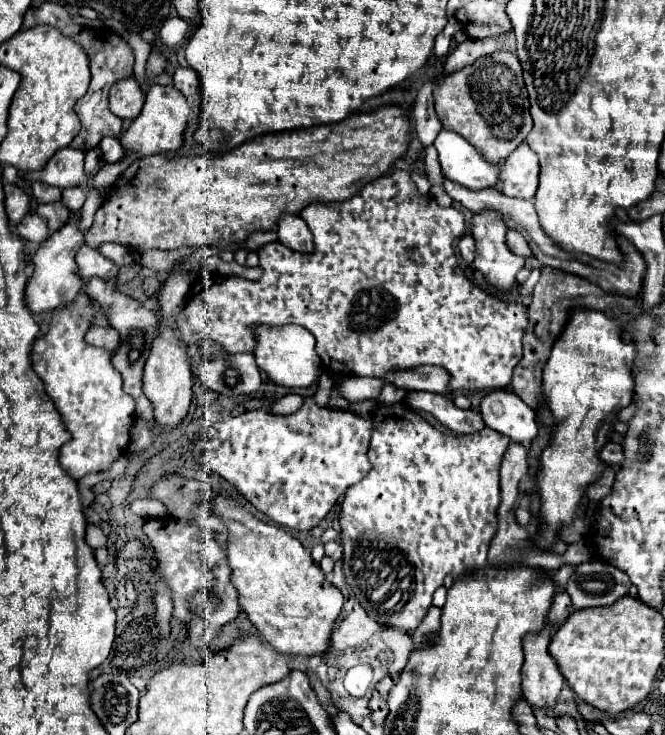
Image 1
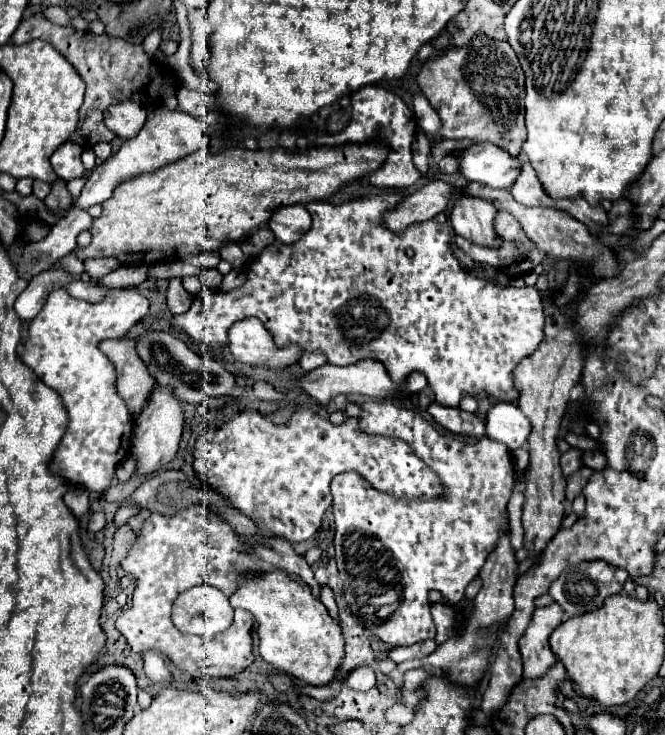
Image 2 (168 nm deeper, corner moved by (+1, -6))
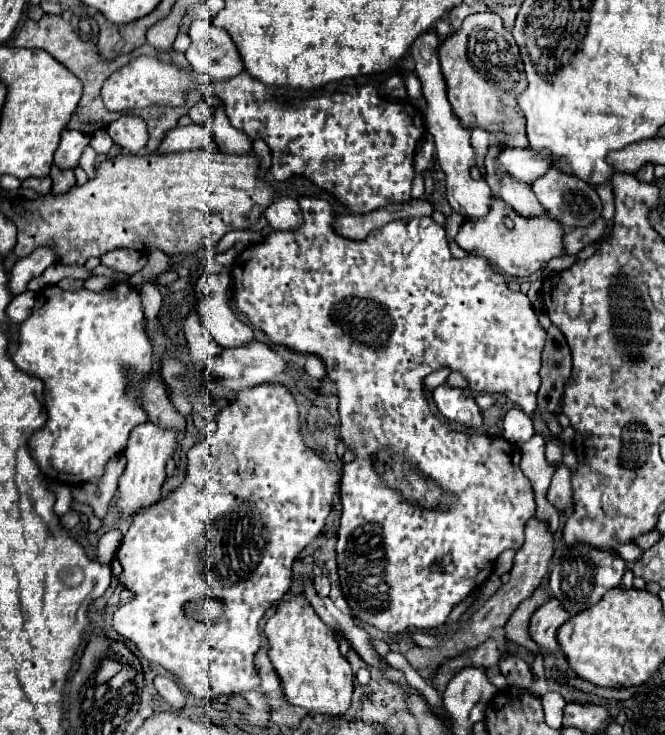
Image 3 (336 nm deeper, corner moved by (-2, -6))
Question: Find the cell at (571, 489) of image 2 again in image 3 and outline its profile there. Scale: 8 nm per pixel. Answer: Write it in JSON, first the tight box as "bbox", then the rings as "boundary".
{"bbox":[547,465,573,511],"boundary":[[[559,465],[557,473],[551,479],[547,499],[555,509],[563,511],[567,507],[573,507],[573,497],[571,495],[573,495],[573,491],[571,491],[571,471],[565,465]]]}

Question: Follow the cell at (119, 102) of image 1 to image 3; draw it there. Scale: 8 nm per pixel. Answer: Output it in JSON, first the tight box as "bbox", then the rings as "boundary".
{"bbox":[107,115,149,153],"boundary":[[[121,115],[117,121],[113,121],[107,127],[107,133],[117,145],[133,153],[139,153],[147,145],[147,137],[149,137],[145,121],[137,115]]]}

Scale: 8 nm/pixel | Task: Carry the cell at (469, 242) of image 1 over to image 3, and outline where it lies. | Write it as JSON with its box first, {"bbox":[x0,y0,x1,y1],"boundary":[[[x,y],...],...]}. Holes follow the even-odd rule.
{"bbox":[455,199,567,279],"boundary":[[[493,199],[489,217],[465,221],[463,227],[459,229],[457,237],[455,237],[455,243],[459,247],[463,247],[467,253],[479,255],[479,257],[487,259],[491,265],[497,265],[505,275],[515,277],[515,279],[529,279],[543,265],[547,265],[549,259],[567,255],[565,247],[563,247],[563,227],[561,227],[561,223],[557,223],[549,217],[523,219],[521,215],[517,215],[517,211],[513,211],[501,199]],[[495,215],[499,215],[499,217],[495,217]],[[507,215],[515,221],[515,233],[513,233],[515,237],[511,237],[511,229],[507,229],[505,223],[503,223],[503,217],[507,217]],[[511,239],[515,239],[515,241],[511,241]]]}

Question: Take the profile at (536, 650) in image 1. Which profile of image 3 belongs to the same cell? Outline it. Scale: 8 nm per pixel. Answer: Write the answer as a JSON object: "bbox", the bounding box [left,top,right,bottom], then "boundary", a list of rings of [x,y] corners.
{"bbox":[529,599,569,651],"boundary":[[[549,599],[545,605],[541,605],[531,621],[529,621],[529,635],[531,639],[543,647],[545,651],[555,651],[559,647],[557,643],[557,629],[569,619],[569,613],[557,603],[557,599]]]}

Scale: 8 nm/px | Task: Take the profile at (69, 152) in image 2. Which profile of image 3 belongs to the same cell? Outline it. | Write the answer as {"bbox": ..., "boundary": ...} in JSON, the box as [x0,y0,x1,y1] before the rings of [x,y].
{"bbox":[55,129,89,169],"boundary":[[[65,129],[61,135],[61,143],[55,151],[55,165],[61,169],[75,169],[87,145],[89,145],[87,135],[83,135],[81,131]]]}

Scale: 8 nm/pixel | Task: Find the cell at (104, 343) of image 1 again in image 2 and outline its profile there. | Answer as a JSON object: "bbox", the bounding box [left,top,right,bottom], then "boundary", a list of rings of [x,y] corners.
{"bbox":[100,339,156,415],"boundary":[[[106,339],[100,343],[100,349],[114,363],[118,373],[118,395],[126,401],[130,413],[138,415],[148,403],[156,381],[140,359],[134,341],[136,339]]]}

